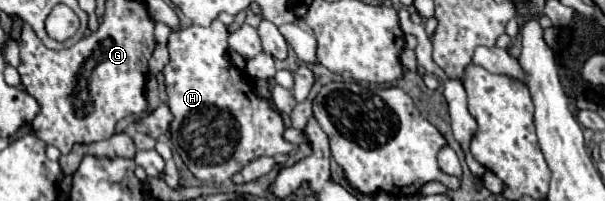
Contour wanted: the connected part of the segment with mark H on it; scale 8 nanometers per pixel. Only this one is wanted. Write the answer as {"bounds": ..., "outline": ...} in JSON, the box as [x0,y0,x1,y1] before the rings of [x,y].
{"bounds":[163,20,295,184],"outline":[[[215,20],[211,26],[187,26],[169,36],[169,64],[163,68],[168,106],[175,118],[171,136],[175,150],[203,182],[221,184],[235,172],[241,172],[251,160],[261,156],[283,158],[295,146],[283,138],[285,124],[267,98],[255,94],[243,76],[231,74],[227,46],[227,26]]]}

